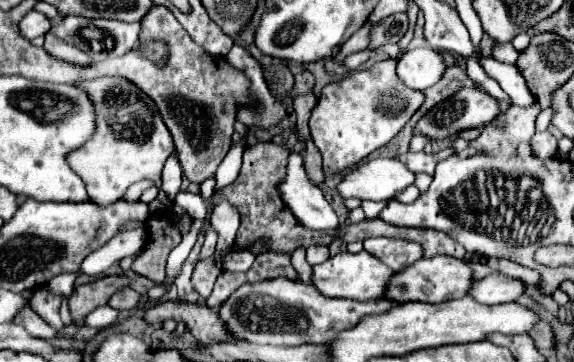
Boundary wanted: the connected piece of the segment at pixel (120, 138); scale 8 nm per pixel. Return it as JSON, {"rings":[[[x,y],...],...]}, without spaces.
{"rings":[[[100,76],[76,82],[74,86],[88,94],[96,112],[96,132],[92,134],[92,140],[68,154],[70,168],[86,184],[88,200],[104,208],[106,204],[120,200],[126,188],[142,178],[150,178],[158,184],[162,166],[172,154],[174,144],[172,134],[150,96],[120,76]]]}

